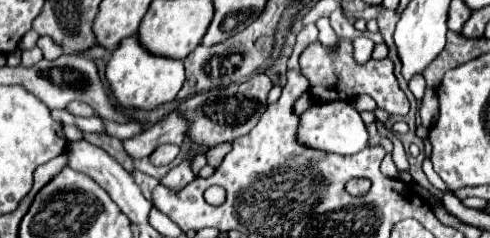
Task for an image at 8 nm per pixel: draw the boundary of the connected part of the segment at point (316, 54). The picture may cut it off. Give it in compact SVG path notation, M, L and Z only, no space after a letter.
M338 39L336 45L326 47L320 41L308 45L300 55L300 67L304 77L310 81L310 97L312 101L352 101L358 95L370 95L380 109L390 115L408 115L408 99L398 87L394 77L394 63L386 59L368 59L366 63L358 63L352 55L354 47L350 39Z

